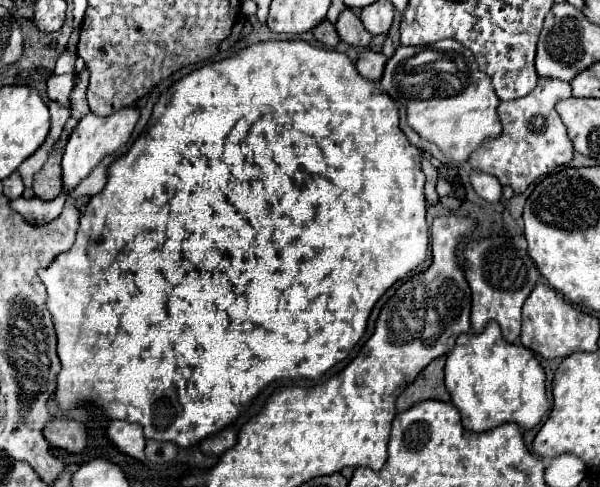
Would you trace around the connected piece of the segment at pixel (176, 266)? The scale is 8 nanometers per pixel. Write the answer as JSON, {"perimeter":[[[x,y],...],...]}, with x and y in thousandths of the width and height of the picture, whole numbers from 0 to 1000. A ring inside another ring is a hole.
{"perimeter":[[[475,80],[475,84],[442,84],[442,88],[425,88],[405,105],[398,105],[388,117],[378,117],[372,125],[345,129],[335,142],[315,150],[302,166],[295,166],[288,179],[282,179],[265,207],[255,220],[252,244],[242,261],[242,269],[232,277],[232,285],[222,294],[215,314],[195,335],[182,343],[182,372],[172,388],[172,396],[152,405],[145,417],[142,437],[135,441],[132,470],[128,470],[128,491],[122,507],[112,520],[102,520],[95,536],[82,552],[68,552],[68,577],[78,589],[78,634],[88,651],[88,667],[95,680],[95,729],[102,737],[102,762],[95,770],[95,803],[92,803],[92,828],[102,844],[105,856],[112,856],[125,836],[138,832],[158,832],[168,840],[172,856],[178,860],[198,860],[198,864],[215,864],[215,869],[232,869],[238,877],[238,889],[245,901],[272,906],[272,910],[292,910],[295,918],[318,918],[332,906],[338,906],[348,893],[362,893],[372,885],[372,877],[385,873],[395,864],[398,852],[405,852],[422,819],[455,782],[462,778],[492,778],[492,774],[512,774],[512,778],[528,778],[535,774],[545,758],[552,758],[558,745],[572,741],[582,721],[592,713],[592,704],[602,696],[612,671],[615,643],[628,614],[665,573],[678,573],[712,528],[715,515],[715,466],[708,454],[708,400],[705,400],[705,380],[708,380],[708,359],[702,351],[702,310],[688,302],[672,269],[665,265],[665,224],[655,211],[655,203],[632,187],[622,183],[625,170],[608,166],[598,158],[592,133],[575,109],[565,105],[545,105],[535,97],[525,97],[512,84],[502,80]]]}

